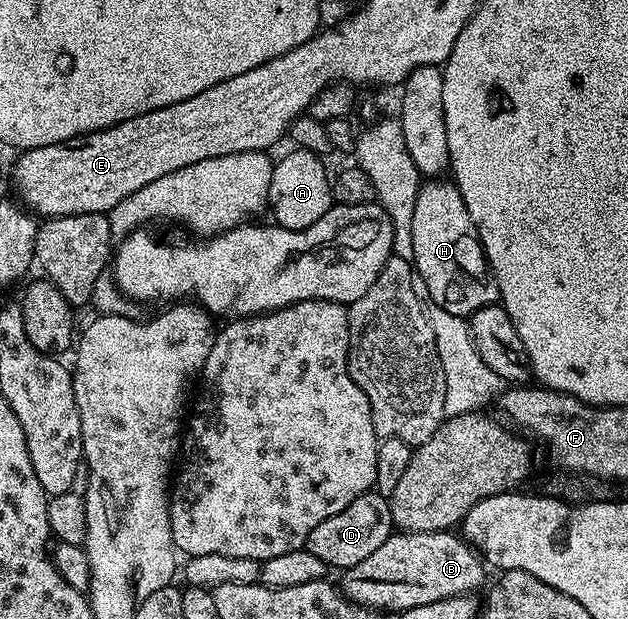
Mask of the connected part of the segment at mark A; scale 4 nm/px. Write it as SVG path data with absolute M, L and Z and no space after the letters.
M300 148L292 149L285 158L275 162L273 180L270 181L270 196L268 198L268 209L272 213L274 223L290 230L304 230L311 224L316 223L333 205L331 197L331 176L327 174L322 157L311 151Z

